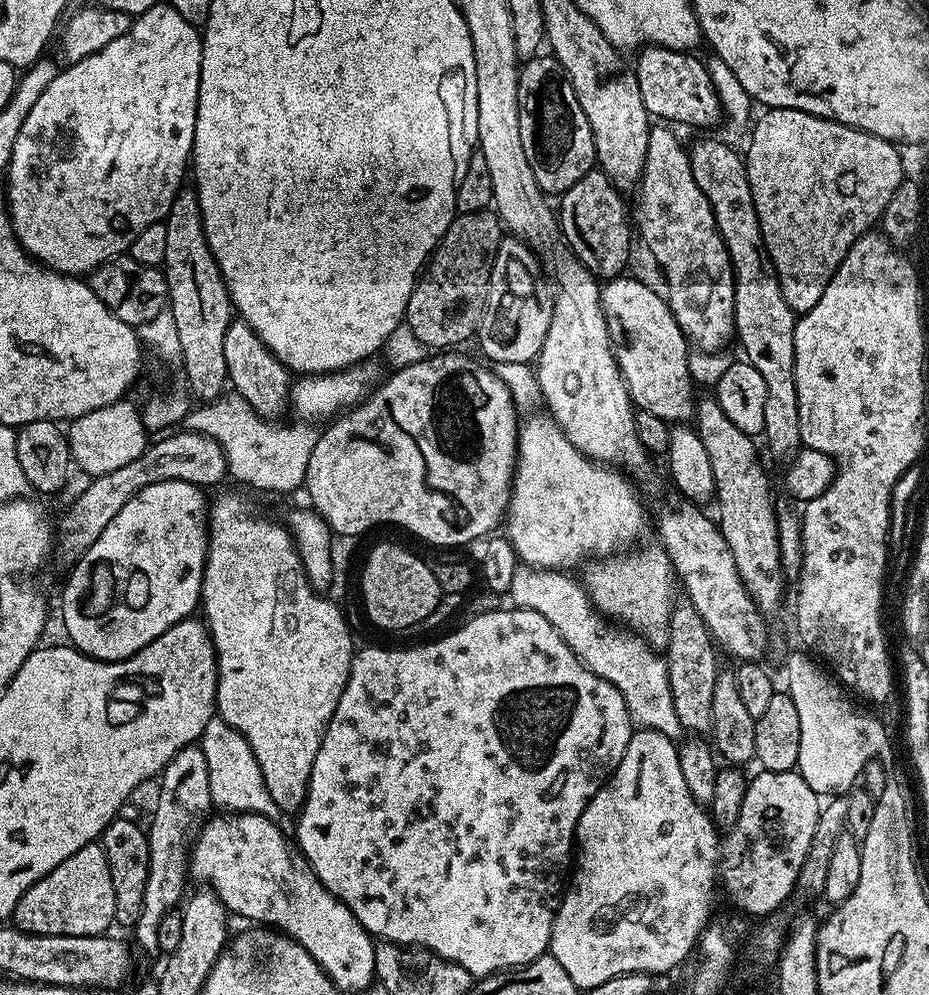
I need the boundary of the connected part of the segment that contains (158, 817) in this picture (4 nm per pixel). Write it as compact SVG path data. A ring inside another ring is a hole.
M199 746L178 750L178 754L170 758L160 773L158 783L160 793L156 796L152 825L146 828L150 846L150 874L146 878L146 894L142 894L142 914L138 914L134 929L137 946L144 952L153 953L158 949L158 922L162 922L162 918L166 918L166 914L185 899L184 887L190 884L190 849L202 827L201 821L214 808L206 754Z

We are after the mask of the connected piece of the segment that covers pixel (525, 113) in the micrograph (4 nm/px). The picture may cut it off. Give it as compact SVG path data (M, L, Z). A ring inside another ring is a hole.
M540 54L523 61L518 86L518 130L522 136L522 150L526 154L526 162L530 162L530 170L534 170L534 182L538 182L545 194L562 194L570 190L570 186L574 186L578 178L593 171L596 164L596 147L590 122L586 114L582 114L582 106L578 106L578 98L568 77L564 75L564 69L551 54Z

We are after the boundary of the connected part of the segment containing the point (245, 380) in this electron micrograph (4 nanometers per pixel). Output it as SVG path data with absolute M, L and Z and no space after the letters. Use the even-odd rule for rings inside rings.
M240 318L233 319L232 323L228 325L222 347L226 353L226 370L231 391L242 397L260 419L269 422L279 421L281 419L279 416L284 411L289 411L290 408L290 373L284 367L283 362L259 339L251 325Z

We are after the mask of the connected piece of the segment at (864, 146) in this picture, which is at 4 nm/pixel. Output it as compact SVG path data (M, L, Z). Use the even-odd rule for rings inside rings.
M770 108L761 111L751 125L746 167L754 198L756 213L764 239L764 251L776 268L782 294L792 311L810 311L822 298L822 290L846 258L850 246L883 217L894 190L904 183L906 166L900 161L901 149L889 140L869 132L839 124L837 120L823 120L789 108Z

